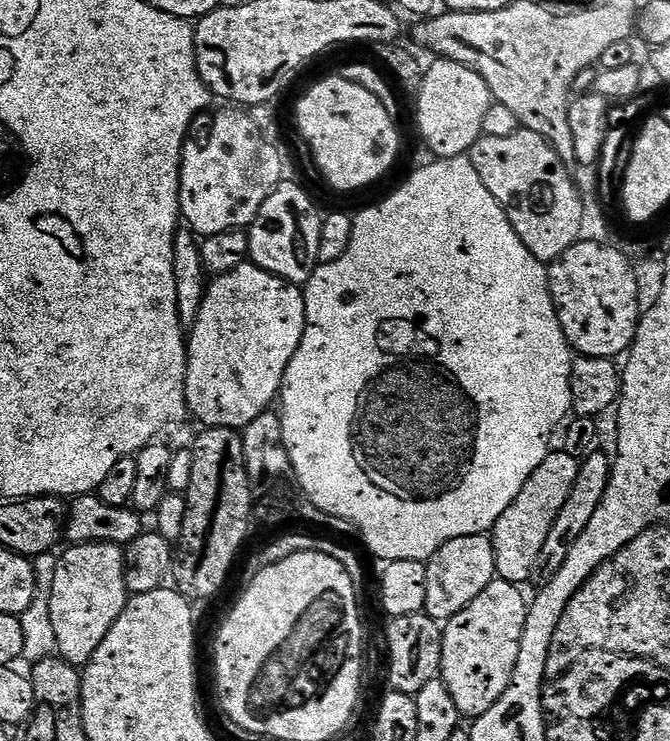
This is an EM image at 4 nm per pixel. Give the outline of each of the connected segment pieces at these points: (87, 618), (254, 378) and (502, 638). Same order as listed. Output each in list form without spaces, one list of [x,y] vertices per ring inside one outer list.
[[[74,544],[56,562],[54,582],[48,595],[50,619],[54,625],[54,642],[59,659],[68,664],[83,666],[94,658],[94,650],[102,646],[102,638],[110,634],[110,626],[118,622],[122,610],[127,606],[130,593],[124,577],[124,548],[118,544]]]
[[[251,262],[219,273],[207,285],[197,320],[186,336],[186,402],[191,419],[201,420],[204,428],[243,430],[258,414],[269,411],[277,403],[286,366],[290,366],[290,358],[294,358],[294,350],[302,342],[305,326],[304,293],[289,280],[278,278]]]
[[[499,578],[492,580],[466,610],[454,614],[443,625],[442,662],[439,679],[444,681],[446,690],[450,690],[450,698],[454,698],[454,706],[458,706],[461,717],[478,718],[502,698],[506,686],[510,686],[510,678],[514,674],[514,666],[518,662],[518,650],[522,646],[522,634],[526,630],[526,618],[530,607],[529,601],[519,587]]]

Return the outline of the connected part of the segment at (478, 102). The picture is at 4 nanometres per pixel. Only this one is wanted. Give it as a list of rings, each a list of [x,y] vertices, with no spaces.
[[[439,58],[424,68],[421,92],[414,98],[416,128],[420,131],[423,147],[429,148],[436,158],[449,160],[455,156],[468,156],[472,147],[484,135],[484,123],[490,106],[494,103],[486,78],[470,66],[453,60]]]

